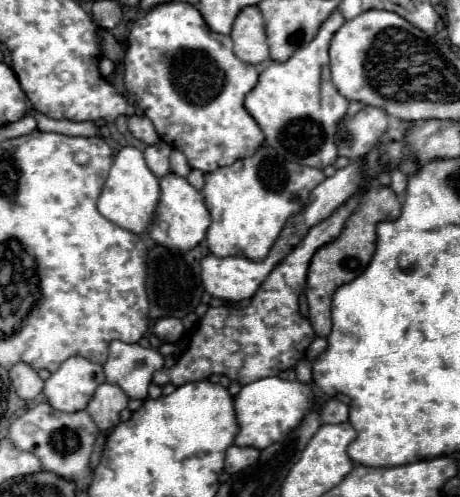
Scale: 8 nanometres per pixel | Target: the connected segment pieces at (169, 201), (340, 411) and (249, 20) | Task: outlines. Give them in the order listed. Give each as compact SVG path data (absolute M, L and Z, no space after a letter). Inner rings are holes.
M167 174L163 180L159 180L159 186L161 186L161 198L155 210L157 218L149 228L151 238L165 248L173 248L181 252L193 250L205 238L207 228L211 224L211 216L205 208L201 192L197 192L185 178L175 174Z
M331 398L323 406L323 422L325 424L343 424L349 420L349 410L343 402Z
M247 6L233 24L233 52L241 62L259 64L269 58L267 36L265 36L265 20L257 6Z

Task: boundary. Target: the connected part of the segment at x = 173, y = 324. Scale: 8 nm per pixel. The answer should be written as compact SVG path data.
M159 318L153 326L153 334L161 342L177 342L183 336L183 324L179 318Z

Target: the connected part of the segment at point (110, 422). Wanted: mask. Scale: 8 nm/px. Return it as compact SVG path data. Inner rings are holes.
M105 382L95 390L87 406L87 414L93 418L101 432L107 432L109 428L119 424L119 412L127 408L127 402L129 398L119 386Z

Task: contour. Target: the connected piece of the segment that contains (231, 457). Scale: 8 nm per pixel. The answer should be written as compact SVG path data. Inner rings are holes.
M231 446L227 450L227 458L225 458L225 472L235 474L251 464L255 464L261 456L261 450L257 448L239 448L239 446Z

